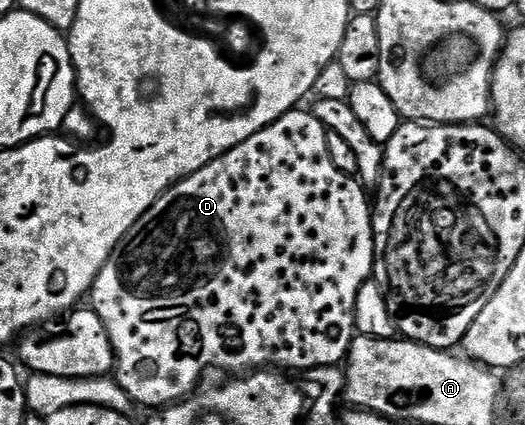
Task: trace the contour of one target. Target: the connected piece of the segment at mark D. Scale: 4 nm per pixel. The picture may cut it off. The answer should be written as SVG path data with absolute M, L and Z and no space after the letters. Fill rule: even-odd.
M304 107L292 109L286 115L282 115L274 123L270 123L270 127L266 127L262 131L258 131L254 135L250 135L250 139L246 139L246 143L238 143L238 147L234 147L230 151L226 151L218 159L214 159L210 163L206 163L206 167L202 167L198 171L194 171L194 175L190 175L186 179L182 179L177 185L173 185L171 189L165 191L154 203L154 207L150 207L150 211L146 211L146 215L142 215L142 219L138 219L138 223L134 223L134 227L129 231L127 237L123 237L118 243L118 247L110 255L110 259L102 267L102 271L98 275L98 279L92 285L90 294L90 308L98 315L98 319L102 319L102 323L108 332L108 338L112 344L112 349L116 353L116 367L114 370L114 380L122 387L122 391L126 391L126 395L130 395L133 406L140 405L156 405L152 407L167 407L175 405L176 402L191 397L201 384L203 375L207 369L225 369L225 374L240 375L245 371L260 371L265 367L275 367L280 371L292 371L288 369L301 369L307 371L317 369L318 367L326 367L327 365L339 366L341 362L347 358L348 348L352 345L353 337L357 336L356 331L356 304L358 303L358 291L362 291L362 283L366 283L373 276L376 268L376 248L374 247L374 231L372 230L372 205L370 197L366 192L365 186L351 173L343 173L338 171L338 167L334 167L334 159L330 159L330 147L328 146L329 132L324 128L312 111Z

